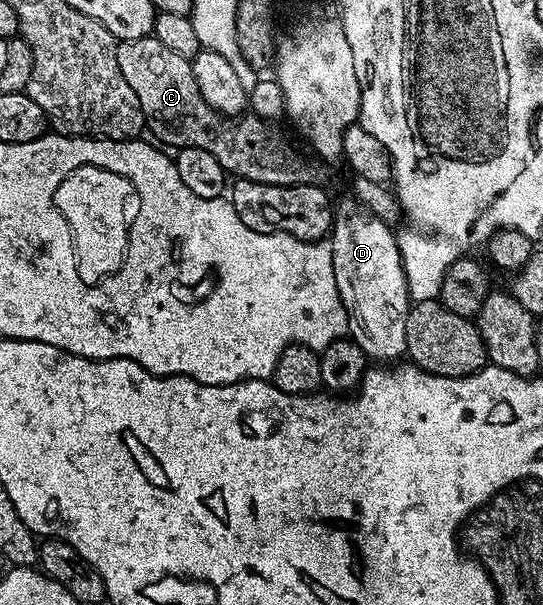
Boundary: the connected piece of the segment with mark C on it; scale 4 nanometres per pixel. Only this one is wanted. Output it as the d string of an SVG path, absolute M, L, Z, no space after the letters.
M153 35L120 41L117 57L119 70L123 70L123 78L127 78L127 86L131 86L131 90L135 90L135 98L139 98L139 106L145 115L145 128L150 132L148 135L158 145L170 144L178 150L198 148L213 152L215 158L219 158L219 166L223 166L233 178L283 186L321 186L326 183L326 165L308 151L300 152L277 129L280 127L276 123L260 120L252 114L219 119L216 110L203 102L199 86L195 86L191 61L183 58L183 54L174 54Z

